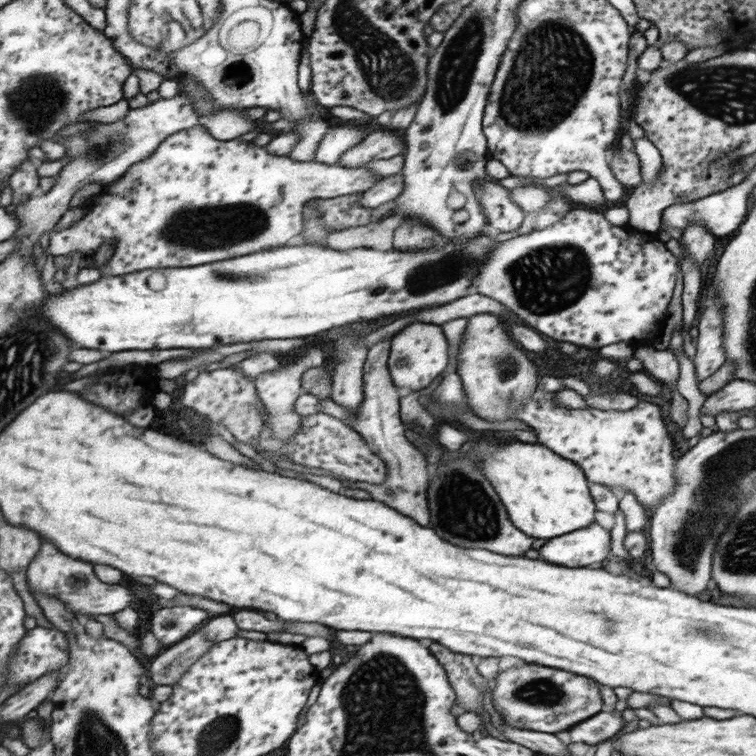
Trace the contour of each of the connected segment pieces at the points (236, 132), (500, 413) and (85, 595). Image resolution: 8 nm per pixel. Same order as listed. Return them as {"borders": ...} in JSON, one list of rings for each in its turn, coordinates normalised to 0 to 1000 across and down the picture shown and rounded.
{"borders":[[[[291,147],[279,155],[269,156],[269,167],[287,185],[311,185],[336,169],[329,156],[317,153],[312,147]]],[[[649,415],[620,418],[618,434],[620,437],[612,439],[615,450],[610,450],[610,458],[602,463],[602,475],[604,476],[602,493],[608,496],[608,504],[612,507],[618,536],[630,550],[644,556],[644,558],[671,556],[679,550],[679,537],[689,526],[700,526],[708,519],[708,492],[710,489],[697,476],[697,471],[673,452],[673,447],[663,437],[663,429],[657,426],[655,418],[649,418]]],[[[60,717],[60,728],[54,728],[52,735],[38,749],[37,771],[42,784],[75,791],[90,800],[91,807],[107,810],[107,812],[144,812],[149,815],[168,803],[184,802],[176,780],[157,772],[134,770],[123,757],[123,746],[91,738],[89,733],[78,730],[65,717]]]]}

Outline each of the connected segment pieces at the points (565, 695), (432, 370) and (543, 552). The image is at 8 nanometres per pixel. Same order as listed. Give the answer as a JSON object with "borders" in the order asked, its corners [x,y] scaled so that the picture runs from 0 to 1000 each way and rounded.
{"borders":[[[[693,877],[659,888],[653,901],[649,931],[668,958],[679,963],[734,972],[790,944],[795,937],[787,902],[747,886]]],[[[549,426],[533,434],[530,447],[525,452],[517,447],[517,463],[515,463],[513,488],[519,505],[530,519],[557,517],[557,513],[567,511],[591,484],[591,452],[583,442],[581,431]]],[[[784,690],[776,701],[751,705],[741,710],[725,712],[713,725],[713,738],[721,743],[737,743],[739,749],[786,749],[791,747],[799,738],[807,734],[807,706]]]]}

